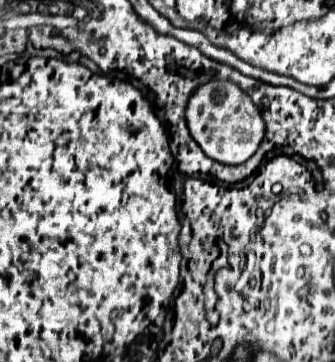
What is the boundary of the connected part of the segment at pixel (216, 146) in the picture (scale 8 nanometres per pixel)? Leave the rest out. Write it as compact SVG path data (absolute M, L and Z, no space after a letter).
M212 80L206 86L200 86L194 92L194 98L190 98L186 122L202 150L222 164L246 162L264 138L264 120L258 108L254 108L250 96L230 80Z

